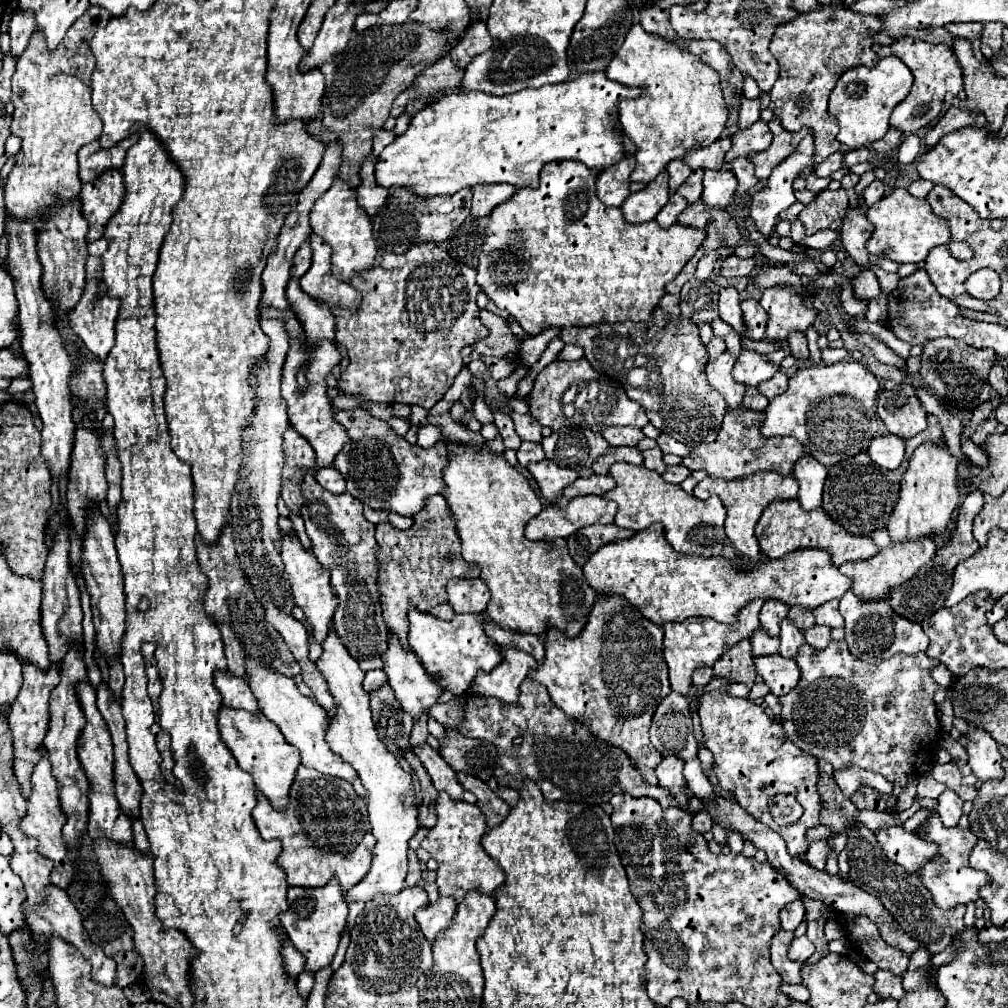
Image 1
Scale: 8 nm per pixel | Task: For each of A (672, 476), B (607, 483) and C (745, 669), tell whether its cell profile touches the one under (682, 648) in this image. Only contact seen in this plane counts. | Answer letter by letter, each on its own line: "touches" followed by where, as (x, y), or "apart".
A: apart
B: apart
C: touches (729, 649)

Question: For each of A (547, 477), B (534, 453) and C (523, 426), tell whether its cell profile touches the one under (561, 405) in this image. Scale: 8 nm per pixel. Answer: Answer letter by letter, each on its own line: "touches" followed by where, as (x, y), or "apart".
A: apart
B: apart
C: touches (536, 420)

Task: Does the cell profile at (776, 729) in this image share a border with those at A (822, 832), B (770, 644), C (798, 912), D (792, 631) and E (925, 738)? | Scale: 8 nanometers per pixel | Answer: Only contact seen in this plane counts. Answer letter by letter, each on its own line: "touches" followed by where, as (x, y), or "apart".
A: touches (806, 832)
B: apart
C: apart
D: apart
E: touches (795, 743)

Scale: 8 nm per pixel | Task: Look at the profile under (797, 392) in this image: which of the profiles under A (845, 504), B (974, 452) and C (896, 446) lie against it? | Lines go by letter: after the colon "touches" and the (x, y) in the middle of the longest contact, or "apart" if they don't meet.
A: touches (847, 457)
B: apart
C: touches (870, 442)

